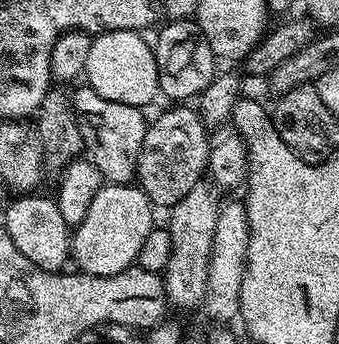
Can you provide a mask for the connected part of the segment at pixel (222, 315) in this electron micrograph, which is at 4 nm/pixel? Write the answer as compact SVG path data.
M242 199L224 203L217 216L217 230L213 234L213 250L209 258L209 278L205 282L202 311L207 311L215 322L235 320L241 302L241 282L247 275L247 247L249 246L249 218L247 205Z

